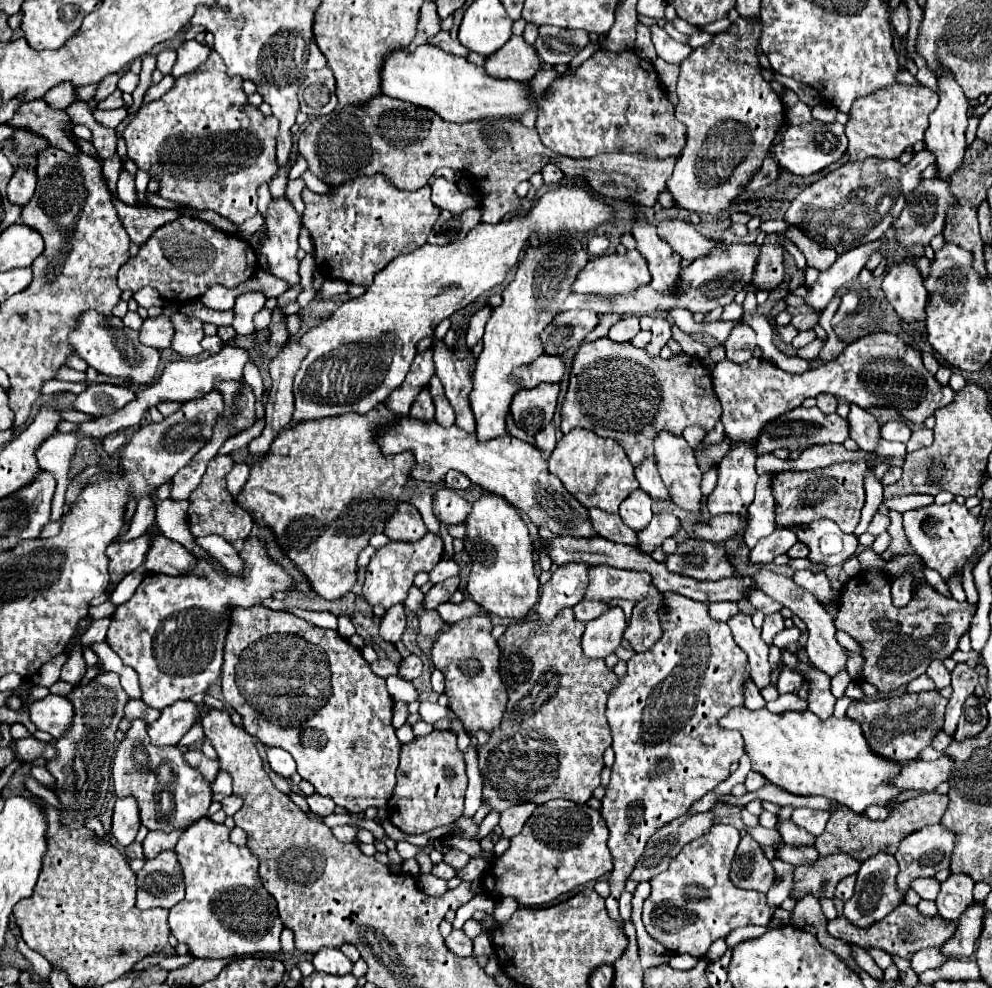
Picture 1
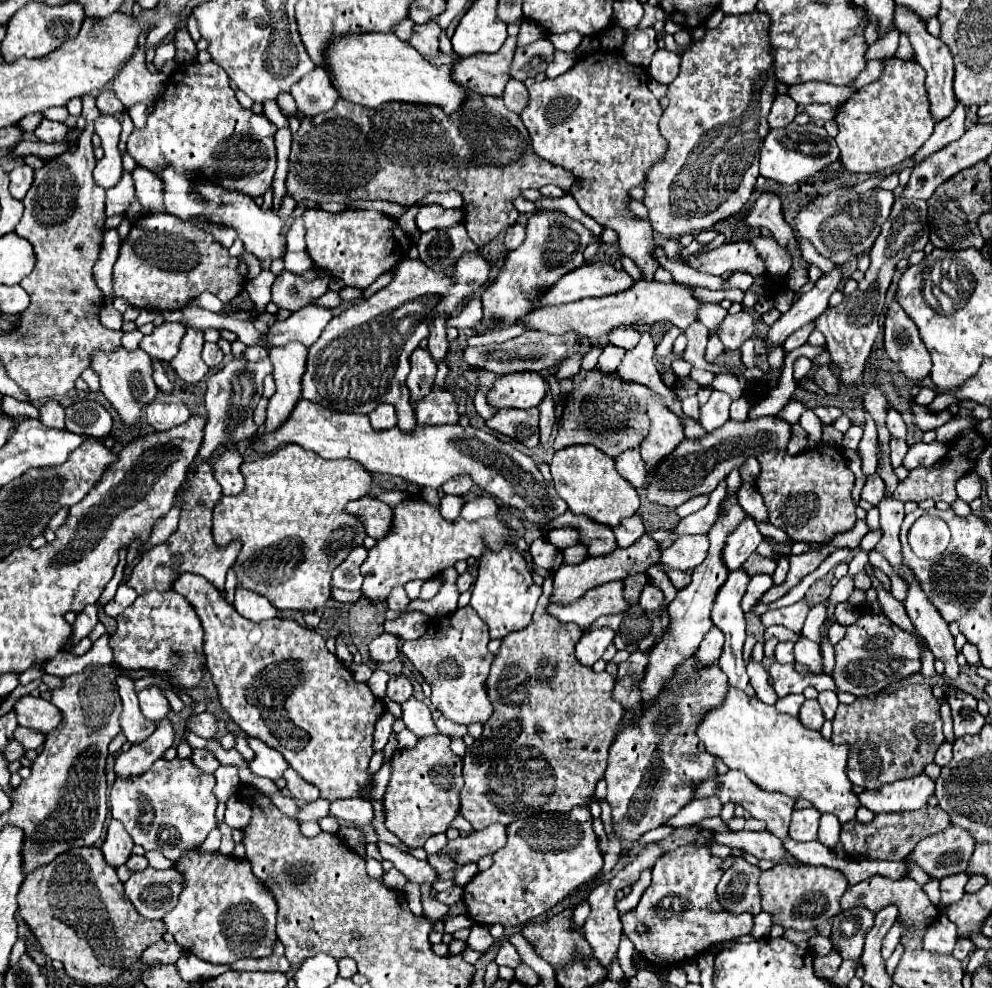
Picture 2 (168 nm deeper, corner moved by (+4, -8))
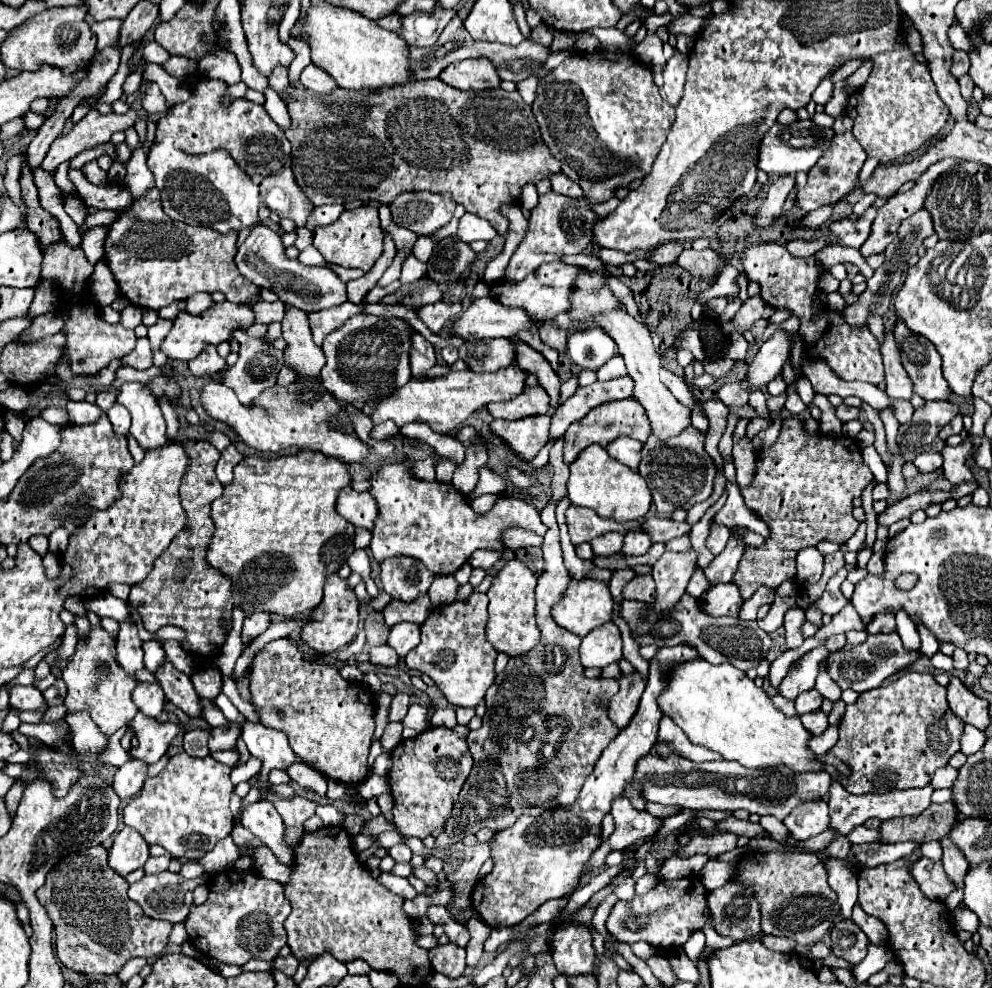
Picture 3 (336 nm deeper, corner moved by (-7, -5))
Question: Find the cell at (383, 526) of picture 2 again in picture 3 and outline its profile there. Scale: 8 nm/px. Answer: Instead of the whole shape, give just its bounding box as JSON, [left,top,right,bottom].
[336,486,378,530]

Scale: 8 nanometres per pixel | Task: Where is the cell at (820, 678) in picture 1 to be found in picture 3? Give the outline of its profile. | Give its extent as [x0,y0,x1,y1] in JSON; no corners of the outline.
[800,710,828,736]

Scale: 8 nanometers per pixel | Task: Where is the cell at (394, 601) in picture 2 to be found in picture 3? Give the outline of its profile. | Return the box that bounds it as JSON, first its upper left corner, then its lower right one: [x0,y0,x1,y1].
[380,556,434,602]

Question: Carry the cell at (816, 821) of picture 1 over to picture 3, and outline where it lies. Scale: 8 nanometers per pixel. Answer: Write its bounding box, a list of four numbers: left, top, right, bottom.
[784,800,828,840]

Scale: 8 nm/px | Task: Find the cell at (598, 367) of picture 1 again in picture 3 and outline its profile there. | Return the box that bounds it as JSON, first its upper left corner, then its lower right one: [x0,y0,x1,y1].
[564,398,650,464]

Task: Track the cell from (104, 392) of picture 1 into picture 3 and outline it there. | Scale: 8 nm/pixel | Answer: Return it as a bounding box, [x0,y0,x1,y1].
[66,402,102,424]

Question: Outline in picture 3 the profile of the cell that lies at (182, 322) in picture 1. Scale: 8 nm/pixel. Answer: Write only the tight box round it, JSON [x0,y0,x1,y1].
[188,346,226,378]

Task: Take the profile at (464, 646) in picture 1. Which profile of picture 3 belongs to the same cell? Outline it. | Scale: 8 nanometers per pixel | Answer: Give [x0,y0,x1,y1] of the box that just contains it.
[404,592,496,708]

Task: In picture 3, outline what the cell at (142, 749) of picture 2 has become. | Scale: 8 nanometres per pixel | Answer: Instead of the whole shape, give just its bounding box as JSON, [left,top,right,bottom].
[112,758,148,800]

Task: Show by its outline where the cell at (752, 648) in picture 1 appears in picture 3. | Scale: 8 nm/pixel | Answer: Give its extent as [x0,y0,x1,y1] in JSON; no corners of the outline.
[774,694,796,716]

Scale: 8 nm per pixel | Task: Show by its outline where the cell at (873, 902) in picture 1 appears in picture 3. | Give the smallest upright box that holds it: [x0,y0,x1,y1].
[830,920,868,966]

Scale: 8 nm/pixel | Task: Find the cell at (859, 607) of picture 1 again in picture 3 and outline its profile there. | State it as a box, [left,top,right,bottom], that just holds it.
[826,634,918,692]

